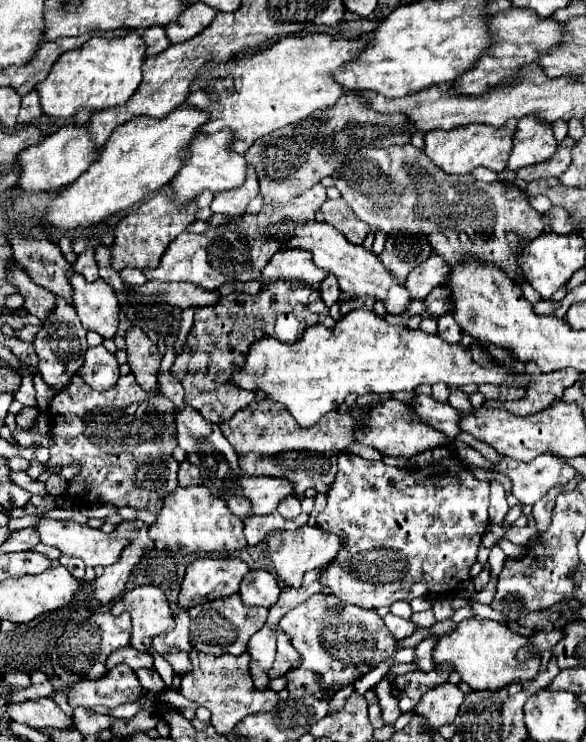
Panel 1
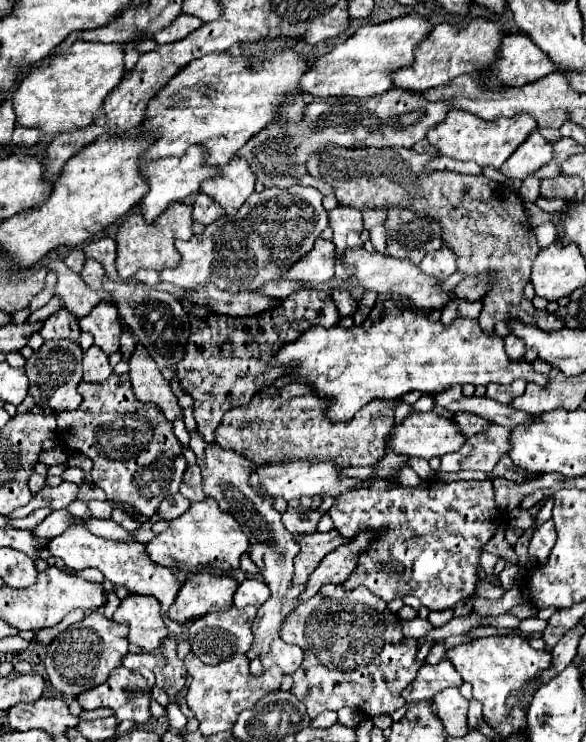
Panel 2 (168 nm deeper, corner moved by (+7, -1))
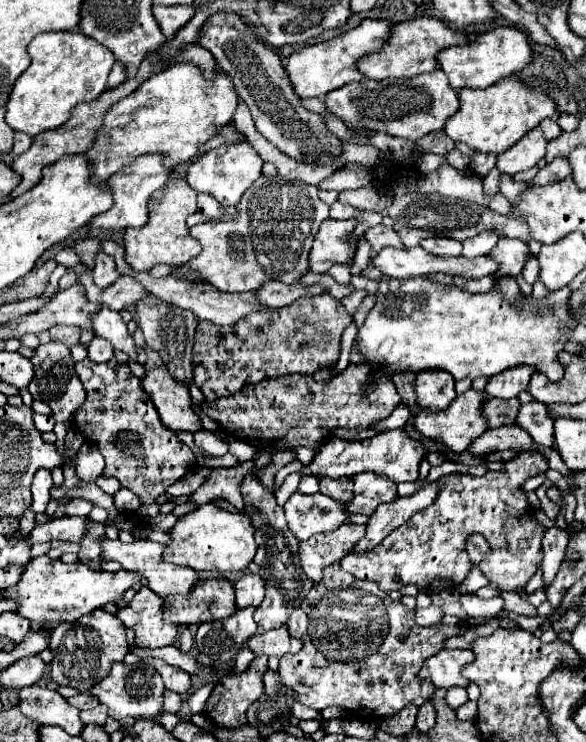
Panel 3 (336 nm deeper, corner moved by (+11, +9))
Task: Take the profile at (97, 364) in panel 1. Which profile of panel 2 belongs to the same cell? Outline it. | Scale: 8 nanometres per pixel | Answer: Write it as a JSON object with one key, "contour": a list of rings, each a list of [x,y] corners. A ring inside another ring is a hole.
{"contour":[[[92,346],[84,352],[84,380],[86,382],[104,382],[112,374],[108,354],[100,346]]]}

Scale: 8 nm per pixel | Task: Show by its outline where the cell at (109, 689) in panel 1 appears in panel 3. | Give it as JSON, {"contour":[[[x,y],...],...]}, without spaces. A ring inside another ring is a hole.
{"contour":[[[116,662],[116,664],[112,664],[110,674],[104,680],[100,680],[96,686],[92,686],[88,692],[110,708],[110,718],[126,724],[126,722],[138,720],[138,718],[152,718],[152,716],[160,714],[164,684],[160,680],[160,674],[150,664]]]}

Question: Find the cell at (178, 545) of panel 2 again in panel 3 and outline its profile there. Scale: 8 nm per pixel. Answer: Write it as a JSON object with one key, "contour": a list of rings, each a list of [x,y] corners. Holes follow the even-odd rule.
{"contour":[[[214,502],[202,504],[196,510],[178,518],[174,528],[168,532],[170,540],[164,550],[164,560],[192,570],[244,570],[254,558],[258,546],[254,542],[254,528],[250,518],[242,512],[228,512],[218,508]]]}

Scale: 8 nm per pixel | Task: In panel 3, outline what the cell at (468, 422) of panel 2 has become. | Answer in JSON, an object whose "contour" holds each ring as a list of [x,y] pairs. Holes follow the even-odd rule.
{"contour":[[[492,398],[492,400],[484,402],[482,414],[484,414],[486,420],[488,420],[488,428],[504,426],[504,424],[514,424],[518,406],[520,406],[518,398],[508,398],[508,400]]]}

